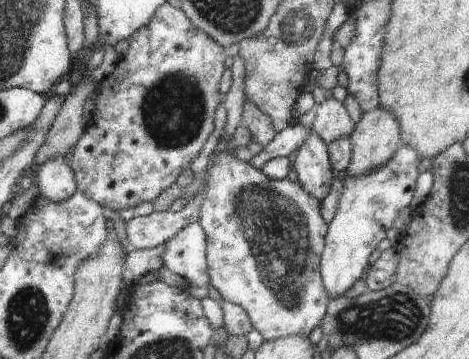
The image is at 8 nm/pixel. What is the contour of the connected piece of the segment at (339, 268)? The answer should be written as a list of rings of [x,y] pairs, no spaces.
[[[401,145],[396,155],[386,165],[378,167],[378,171],[366,173],[364,177],[343,176],[344,191],[334,219],[327,224],[325,248],[320,259],[322,283],[329,299],[344,296],[358,279],[366,275],[372,251],[386,238],[400,211],[412,201],[420,161],[410,145]]]

